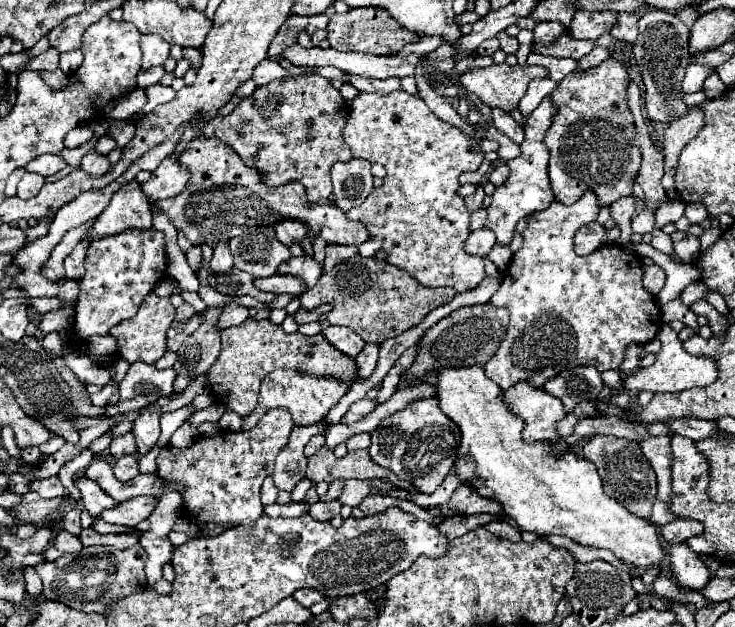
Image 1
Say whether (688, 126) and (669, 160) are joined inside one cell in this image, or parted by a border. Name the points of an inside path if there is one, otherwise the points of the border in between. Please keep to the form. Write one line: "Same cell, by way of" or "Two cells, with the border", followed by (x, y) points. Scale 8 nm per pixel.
Same cell, by way of (677, 143)

